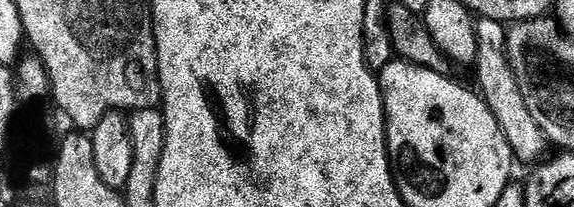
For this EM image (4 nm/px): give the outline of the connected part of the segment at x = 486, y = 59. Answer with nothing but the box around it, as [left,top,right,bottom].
[474,18,549,163]

